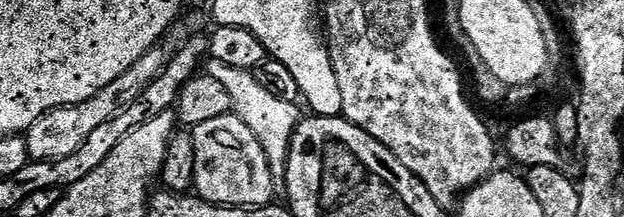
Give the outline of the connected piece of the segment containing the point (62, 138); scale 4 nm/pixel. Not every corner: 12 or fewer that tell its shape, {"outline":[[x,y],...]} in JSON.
{"outline":[[156,45],[89,101],[46,111],[30,158],[61,161],[136,104],[163,74]]}

